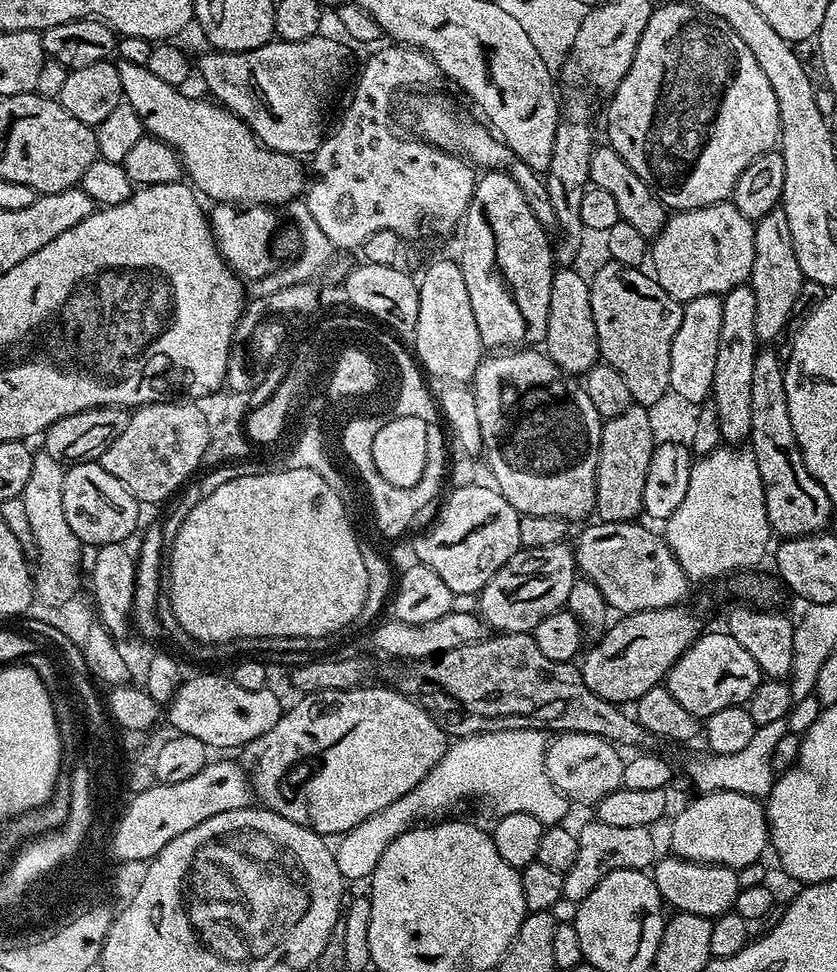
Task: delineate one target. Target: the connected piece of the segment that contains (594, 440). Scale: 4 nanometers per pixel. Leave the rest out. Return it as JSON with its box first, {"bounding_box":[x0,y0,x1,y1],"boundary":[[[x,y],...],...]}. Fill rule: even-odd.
{"bounding_box":[470,346,602,522],"boundary":[[[524,346],[519,350],[504,350],[499,354],[485,355],[470,381],[470,387],[474,394],[474,406],[478,410],[478,430],[482,430],[482,456],[488,459],[488,468],[496,479],[495,487],[504,495],[506,502],[510,502],[510,506],[514,506],[514,510],[521,516],[542,514],[575,522],[582,519],[587,512],[591,513],[596,507],[596,467],[598,466],[602,418],[598,410],[594,410],[594,402],[590,402],[590,394],[586,394],[583,383],[569,373],[563,372],[543,351],[532,346]]]}

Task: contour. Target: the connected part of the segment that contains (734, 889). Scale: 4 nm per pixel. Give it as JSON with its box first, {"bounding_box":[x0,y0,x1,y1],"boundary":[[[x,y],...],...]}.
{"bounding_box":[650,854,741,921],"boundary":[[[671,854],[663,856],[655,861],[650,875],[658,886],[660,897],[669,909],[705,916],[710,921],[735,909],[736,899],[741,889],[737,869],[727,868],[721,864],[699,864]]]}

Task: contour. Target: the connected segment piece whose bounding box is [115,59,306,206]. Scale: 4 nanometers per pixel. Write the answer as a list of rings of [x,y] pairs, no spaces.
[[[117,59],[115,66],[118,70],[118,78],[122,78],[124,100],[130,106],[134,106],[134,114],[138,114],[138,118],[142,118],[145,133],[156,136],[175,150],[176,155],[180,158],[183,175],[189,176],[187,179],[190,181],[191,187],[201,197],[209,196],[212,202],[233,206],[275,206],[274,204],[288,206],[305,191],[305,165],[303,168],[300,165],[303,163],[297,157],[267,148],[248,129],[246,122],[242,122],[242,118],[238,118],[224,105],[215,103],[208,98],[199,100],[196,96],[187,96],[184,93],[186,91],[174,85],[168,85],[161,78],[156,78],[145,65]]]

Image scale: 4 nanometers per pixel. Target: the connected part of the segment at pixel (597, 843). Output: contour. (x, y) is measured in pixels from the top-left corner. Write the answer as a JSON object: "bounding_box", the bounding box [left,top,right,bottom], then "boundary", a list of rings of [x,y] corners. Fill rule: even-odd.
{"bounding_box":[564,819,657,902],"boundary":[[[598,819],[592,824],[584,824],[578,828],[578,858],[574,858],[574,866],[564,873],[564,898],[577,902],[586,898],[606,874],[614,870],[648,870],[657,859],[656,840],[648,828],[638,826],[606,826]]]}

